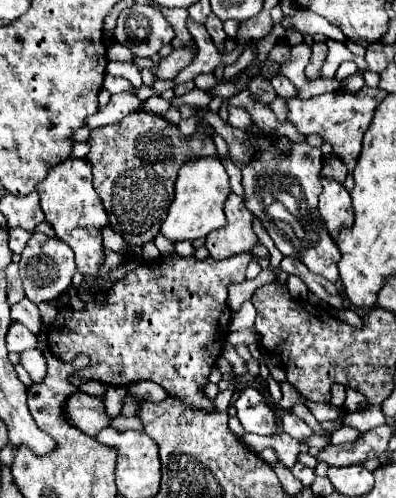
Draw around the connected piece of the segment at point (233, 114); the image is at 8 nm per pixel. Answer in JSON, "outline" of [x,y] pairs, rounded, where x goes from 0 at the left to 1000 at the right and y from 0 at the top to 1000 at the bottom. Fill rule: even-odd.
{"outline":[[[578,213],[578,241],[573,241],[583,253],[593,257],[609,257],[609,261],[624,261],[639,245],[634,245],[634,233],[624,229],[624,221],[614,217],[593,217],[593,213]]]}

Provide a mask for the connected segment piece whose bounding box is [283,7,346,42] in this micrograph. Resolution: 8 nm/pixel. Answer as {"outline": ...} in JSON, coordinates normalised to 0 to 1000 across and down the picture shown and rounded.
{"outline":[[[747,14],[742,32],[735,38],[717,38],[715,52],[722,62],[730,54],[740,52],[765,70],[811,66],[826,76],[859,84],[869,84],[874,78],[851,54],[826,44],[813,32],[773,16]]]}

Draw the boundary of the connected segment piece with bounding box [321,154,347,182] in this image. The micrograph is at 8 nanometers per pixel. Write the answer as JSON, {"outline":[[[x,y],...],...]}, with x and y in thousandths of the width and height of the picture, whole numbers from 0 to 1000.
{"outline":[[[846,309],[836,313],[836,321],[841,321],[841,325],[831,325],[831,329],[816,333],[816,345],[811,345],[811,349],[816,349],[821,357],[846,357],[846,361],[866,365],[871,353],[876,353],[876,333],[871,333]]]}

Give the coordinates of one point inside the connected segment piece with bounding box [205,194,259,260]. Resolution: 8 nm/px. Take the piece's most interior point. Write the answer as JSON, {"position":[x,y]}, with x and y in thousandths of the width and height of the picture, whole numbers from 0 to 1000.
{"position":[598,474]}

